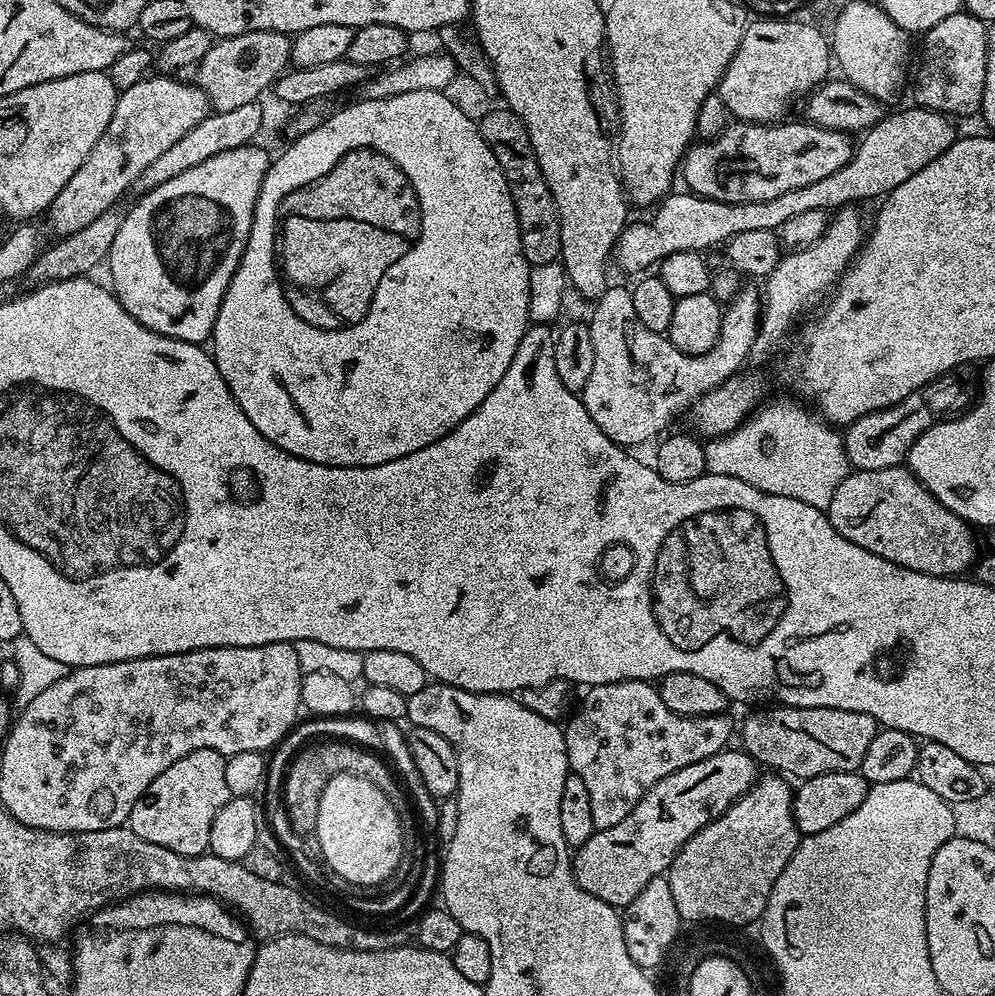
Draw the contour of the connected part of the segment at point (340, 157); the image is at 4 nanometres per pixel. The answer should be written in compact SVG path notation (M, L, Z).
M414 90L410 94L398 94L385 100L357 99L356 104L342 109L341 112L334 113L333 116L329 115L314 130L295 137L291 141L292 145L277 160L275 157L269 163L268 173L264 175L264 181L256 199L254 222L250 230L250 238L246 242L246 250L242 254L238 270L222 298L218 318L212 327L210 351L230 394L234 394L238 406L242 406L242 414L246 414L246 418L250 418L250 422L254 422L257 430L270 442L274 442L274 446L286 450L292 456L326 466L369 468L370 466L378 466L382 462L394 462L406 454L414 454L414 450L422 450L422 446L430 446L430 442L438 442L438 438L454 431L477 408L482 402L482 398L486 398L486 394L490 394L490 390L494 390L494 386L498 386L502 374L506 374L506 366L510 366L510 362L518 350L518 342L522 342L525 330L530 327L528 318L530 265L528 259L520 252L522 250L520 223L516 217L516 207L512 201L508 183L498 166L498 158L494 158L490 146L482 138L477 121L471 120L450 97L444 95L448 94L443 91Z

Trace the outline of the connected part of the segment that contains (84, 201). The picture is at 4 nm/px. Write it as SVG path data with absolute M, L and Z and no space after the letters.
M152 74L117 95L110 126L102 130L102 138L94 142L94 150L86 154L86 162L82 162L74 178L62 186L62 194L54 198L46 213L48 224L57 237L74 234L90 226L98 214L116 208L138 174L209 115L210 105L203 90L178 79L171 75Z

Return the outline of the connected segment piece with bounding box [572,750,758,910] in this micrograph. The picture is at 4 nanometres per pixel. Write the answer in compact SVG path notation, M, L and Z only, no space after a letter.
M725 750L710 758L702 758L702 762L694 762L690 766L682 766L682 770L674 770L674 774L666 774L654 786L646 790L646 794L618 826L601 828L593 832L591 838L581 848L575 849L572 856L572 877L590 894L602 898L602 902L612 905L617 910L627 909L634 898L644 889L650 878L667 873L672 859L680 852L681 846L698 830L702 830L711 820L716 820L735 802L742 793L752 787L758 776L758 765L752 755L743 750Z

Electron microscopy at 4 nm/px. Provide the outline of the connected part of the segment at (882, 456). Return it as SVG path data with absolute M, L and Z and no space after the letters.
M951 380L944 382L949 382L949 384L933 382L927 388L919 388L902 402L881 412L866 414L853 424L847 425L842 436L842 443L848 455L849 465L857 472L901 467L917 438L927 428L932 427L934 423L932 412L944 412L947 408L956 408L971 392L973 395L973 385L971 388L968 384L959 384L958 381Z

